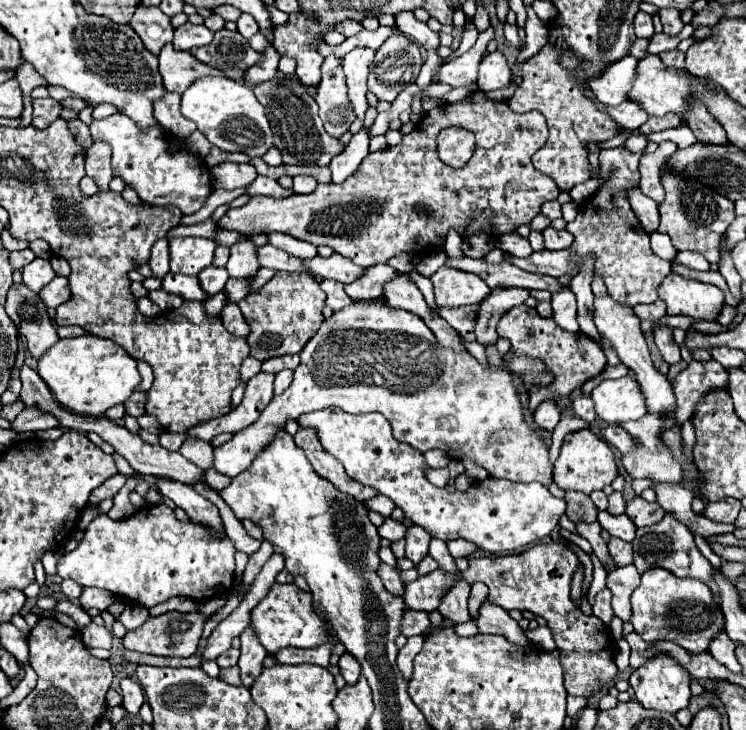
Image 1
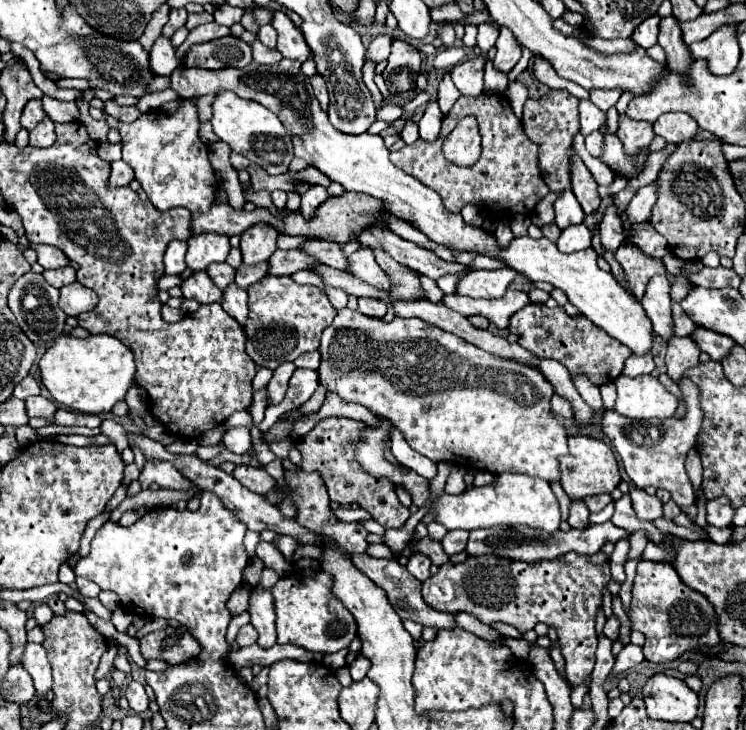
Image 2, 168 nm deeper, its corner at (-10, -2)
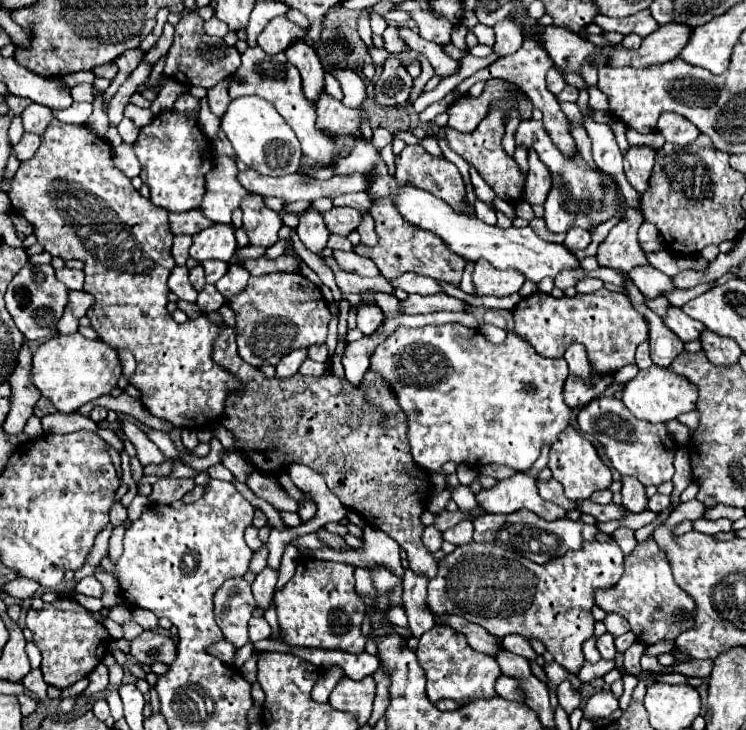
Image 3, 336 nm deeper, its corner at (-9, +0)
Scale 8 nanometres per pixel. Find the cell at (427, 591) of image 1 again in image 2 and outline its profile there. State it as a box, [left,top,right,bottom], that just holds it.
[422,551,610,687]

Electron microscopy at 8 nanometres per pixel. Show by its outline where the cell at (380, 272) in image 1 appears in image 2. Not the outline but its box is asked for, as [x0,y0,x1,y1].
[358,299,386,319]

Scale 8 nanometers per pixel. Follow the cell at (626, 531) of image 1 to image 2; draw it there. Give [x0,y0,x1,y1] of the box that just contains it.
[466,521,628,561]

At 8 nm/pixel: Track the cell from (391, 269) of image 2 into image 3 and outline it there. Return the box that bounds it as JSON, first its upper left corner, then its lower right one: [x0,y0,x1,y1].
[359,213,377,247]

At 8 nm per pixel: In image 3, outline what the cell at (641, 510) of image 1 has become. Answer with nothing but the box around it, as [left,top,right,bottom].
[621,477,647,513]

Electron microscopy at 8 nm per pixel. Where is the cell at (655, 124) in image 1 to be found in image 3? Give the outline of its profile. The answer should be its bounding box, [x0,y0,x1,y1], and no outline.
[657,113,701,145]

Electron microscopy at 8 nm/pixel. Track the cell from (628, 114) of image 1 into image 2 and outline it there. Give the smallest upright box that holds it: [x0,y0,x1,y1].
[618,115,656,157]

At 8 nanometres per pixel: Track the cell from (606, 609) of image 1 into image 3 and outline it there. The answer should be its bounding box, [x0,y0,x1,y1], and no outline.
[597,633,615,659]

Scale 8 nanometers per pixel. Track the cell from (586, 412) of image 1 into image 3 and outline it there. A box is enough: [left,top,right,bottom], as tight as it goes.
[565,343,591,383]

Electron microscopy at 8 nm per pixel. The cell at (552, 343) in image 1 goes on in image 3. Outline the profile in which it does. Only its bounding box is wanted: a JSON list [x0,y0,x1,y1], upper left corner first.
[513,289,647,375]

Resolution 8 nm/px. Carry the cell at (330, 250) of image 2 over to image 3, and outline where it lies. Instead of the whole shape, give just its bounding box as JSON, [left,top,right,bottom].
[333,249,379,277]

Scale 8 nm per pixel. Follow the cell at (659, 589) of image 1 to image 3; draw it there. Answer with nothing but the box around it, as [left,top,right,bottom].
[595,539,695,645]

